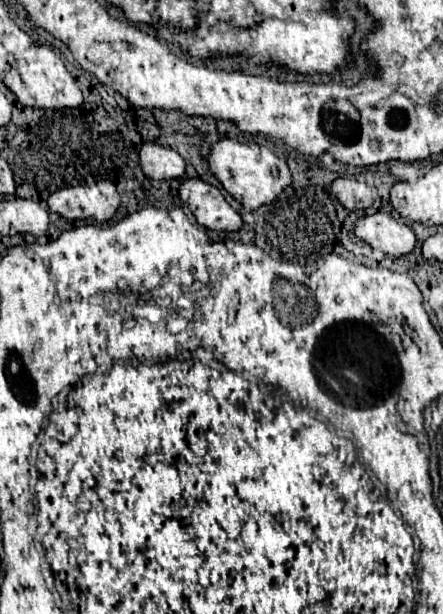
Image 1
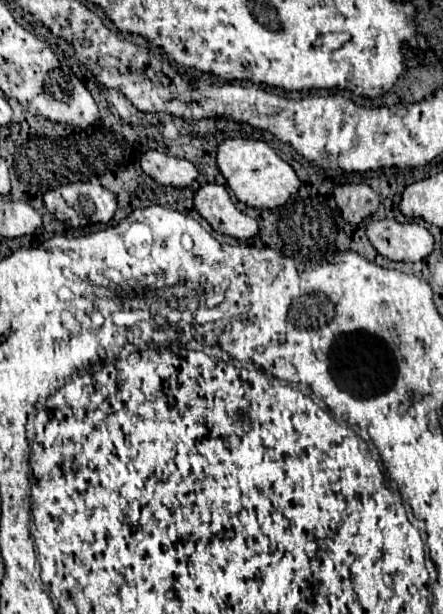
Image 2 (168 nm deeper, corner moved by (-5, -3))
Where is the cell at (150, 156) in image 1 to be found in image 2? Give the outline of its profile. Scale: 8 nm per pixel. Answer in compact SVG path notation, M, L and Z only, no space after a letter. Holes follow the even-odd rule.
M147 150L141 156L141 168L155 182L163 186L177 186L177 188L191 186L193 180L199 176L197 168L189 160L181 160L157 150Z

